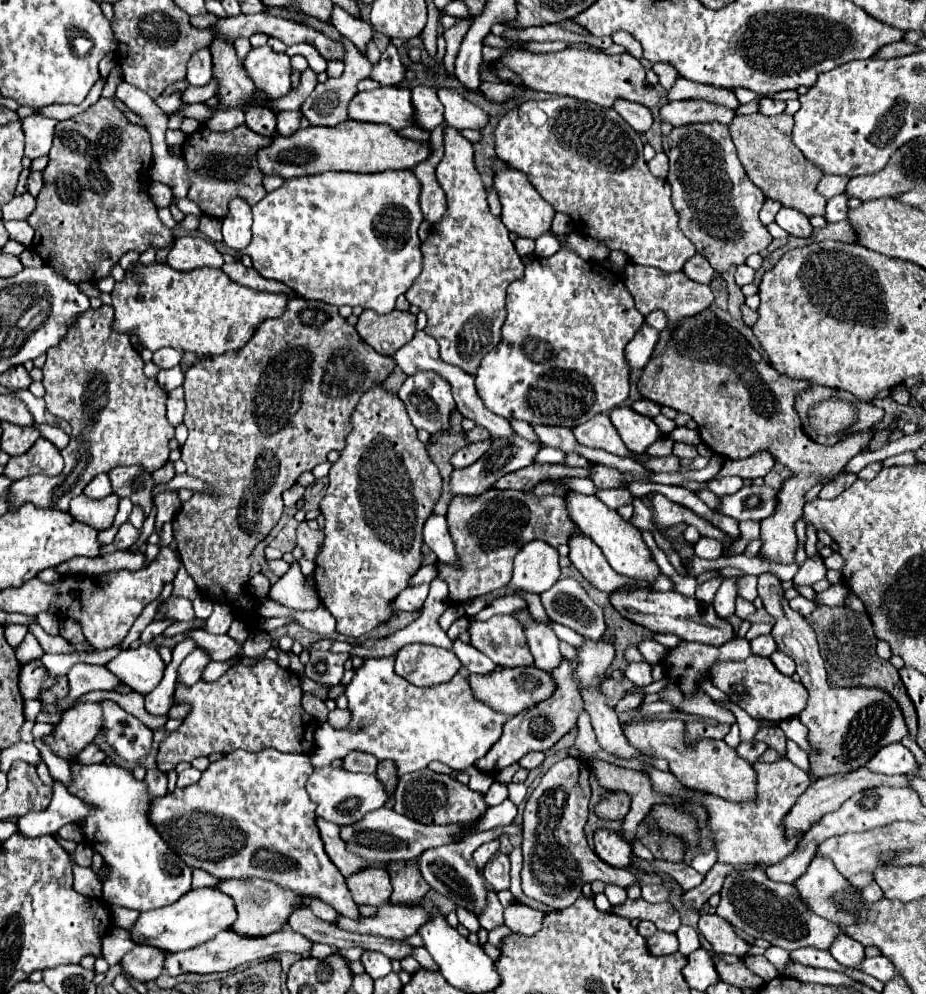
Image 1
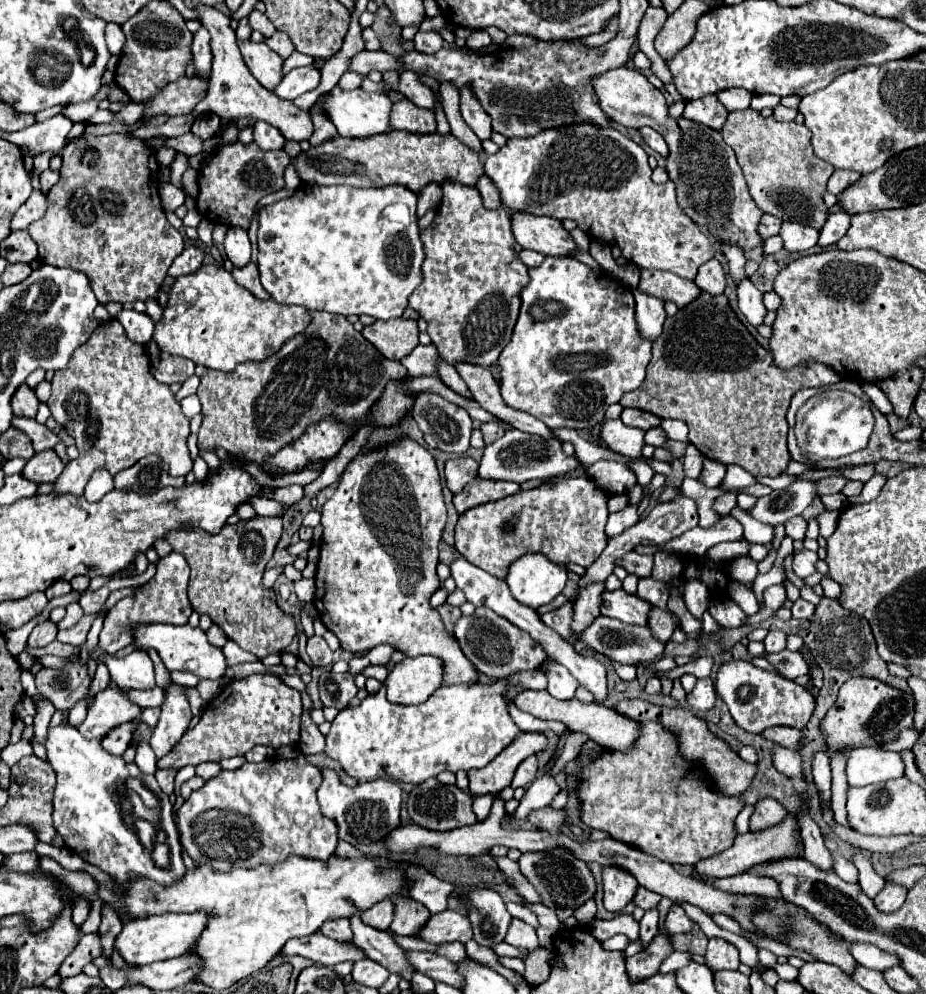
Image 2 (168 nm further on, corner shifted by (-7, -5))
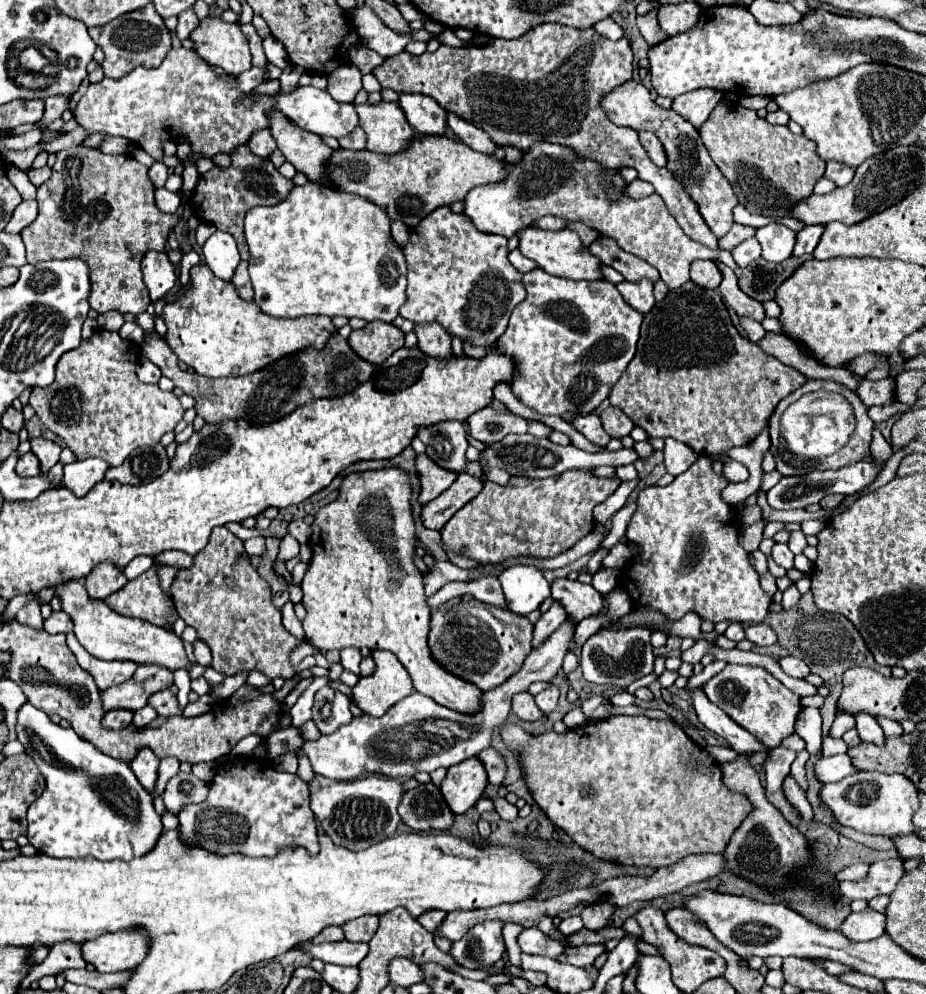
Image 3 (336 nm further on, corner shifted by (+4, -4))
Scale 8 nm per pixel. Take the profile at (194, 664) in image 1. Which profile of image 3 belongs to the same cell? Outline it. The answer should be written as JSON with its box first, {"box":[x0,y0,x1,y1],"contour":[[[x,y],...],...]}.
{"box":[129,748,159,794],"contour":[[[143,748],[129,766],[131,766],[133,774],[137,776],[137,780],[141,780],[141,786],[143,786],[147,792],[155,794],[159,758],[157,758],[149,748]]]}

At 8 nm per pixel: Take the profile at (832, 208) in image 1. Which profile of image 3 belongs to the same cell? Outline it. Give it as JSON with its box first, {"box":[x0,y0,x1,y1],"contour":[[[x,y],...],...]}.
{"box":[793,226,823,256],"contour":[[[805,226],[797,232],[797,244],[793,248],[793,256],[803,256],[803,254],[811,254],[819,242],[819,236],[823,234],[823,226]]]}

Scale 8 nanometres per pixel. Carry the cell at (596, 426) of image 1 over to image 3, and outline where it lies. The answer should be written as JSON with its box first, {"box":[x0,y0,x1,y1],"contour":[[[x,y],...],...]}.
{"box":[484,468,511,486],"contour":[[[492,468],[489,471],[486,469],[484,471],[484,474],[485,473],[488,480],[491,480],[501,486],[505,486],[505,484],[509,481],[509,478],[511,478],[511,475],[506,470],[499,468]]]}

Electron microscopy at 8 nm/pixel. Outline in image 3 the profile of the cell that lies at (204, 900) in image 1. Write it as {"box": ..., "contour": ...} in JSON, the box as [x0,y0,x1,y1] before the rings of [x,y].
{"box":[81,930,149,972],"contour":[[[123,930],[101,934],[95,940],[81,944],[83,960],[93,964],[97,972],[121,972],[135,968],[149,950],[145,932]]]}

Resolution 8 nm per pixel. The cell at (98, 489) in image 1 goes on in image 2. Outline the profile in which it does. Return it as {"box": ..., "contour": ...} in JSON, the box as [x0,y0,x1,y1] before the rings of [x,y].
{"box":[84,469,114,503],"contour":[[[98,469],[98,471],[90,477],[90,481],[88,481],[88,485],[86,485],[84,499],[90,501],[90,503],[96,503],[96,501],[100,501],[100,497],[104,497],[106,493],[110,493],[112,489],[114,489],[114,479],[112,479],[112,475],[110,475],[108,471],[104,471],[104,469]]]}

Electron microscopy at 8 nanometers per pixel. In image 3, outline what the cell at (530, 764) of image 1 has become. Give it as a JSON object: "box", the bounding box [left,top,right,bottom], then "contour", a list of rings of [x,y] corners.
{"box":[477,748,505,786],"contour":[[[487,748],[485,752],[479,752],[477,758],[481,760],[481,764],[485,764],[489,784],[499,786],[505,778],[505,762],[503,762],[501,754],[497,754],[493,748]]]}

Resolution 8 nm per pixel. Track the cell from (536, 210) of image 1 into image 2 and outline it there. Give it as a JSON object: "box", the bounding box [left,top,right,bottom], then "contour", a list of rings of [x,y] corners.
{"box":[512,213,576,255],"contour":[[[512,213],[512,233],[524,249],[540,251],[542,255],[568,255],[576,249],[562,221],[554,217],[532,217],[530,213]]]}

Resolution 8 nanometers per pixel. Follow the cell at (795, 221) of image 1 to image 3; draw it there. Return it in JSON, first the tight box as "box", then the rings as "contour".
{"box":[755,224,795,264],"contour":[[[769,224],[755,232],[755,238],[761,244],[761,258],[779,264],[791,256],[795,246],[795,232],[781,224]]]}

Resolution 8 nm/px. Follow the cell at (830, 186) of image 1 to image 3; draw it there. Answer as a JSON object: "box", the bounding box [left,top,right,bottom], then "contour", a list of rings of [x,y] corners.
{"box":[825,160,855,186],"contour":[[[833,160],[827,162],[825,178],[833,180],[837,186],[847,186],[851,182],[853,174],[855,174],[855,168],[849,168],[849,166],[845,166],[841,162],[833,162]]]}

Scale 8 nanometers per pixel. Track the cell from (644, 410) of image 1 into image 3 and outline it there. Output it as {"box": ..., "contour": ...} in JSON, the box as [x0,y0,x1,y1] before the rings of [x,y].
{"box":[601,408,633,438],"contour":[[[605,408],[601,414],[601,424],[605,428],[605,432],[611,436],[611,438],[623,438],[623,436],[629,436],[629,432],[633,430],[633,422],[619,410],[619,408]]]}

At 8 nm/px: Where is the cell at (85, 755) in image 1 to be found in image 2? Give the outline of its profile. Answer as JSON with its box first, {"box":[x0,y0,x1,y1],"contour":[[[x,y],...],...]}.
{"box":[102,723,134,757],"contour":[[[132,723],[118,725],[116,729],[112,729],[112,731],[102,739],[102,749],[106,749],[108,753],[120,757],[120,755],[128,749],[128,743],[130,743],[130,739],[132,739],[132,731],[134,731],[134,725],[132,725]]]}

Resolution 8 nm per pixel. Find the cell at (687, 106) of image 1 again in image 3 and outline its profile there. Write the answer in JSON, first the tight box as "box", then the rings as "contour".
{"box":[673,88,723,128],"contour":[[[699,88],[689,94],[677,96],[673,100],[673,110],[681,114],[685,120],[689,120],[695,128],[699,128],[709,118],[717,102],[721,102],[721,98],[723,92],[717,92],[713,88]]]}

